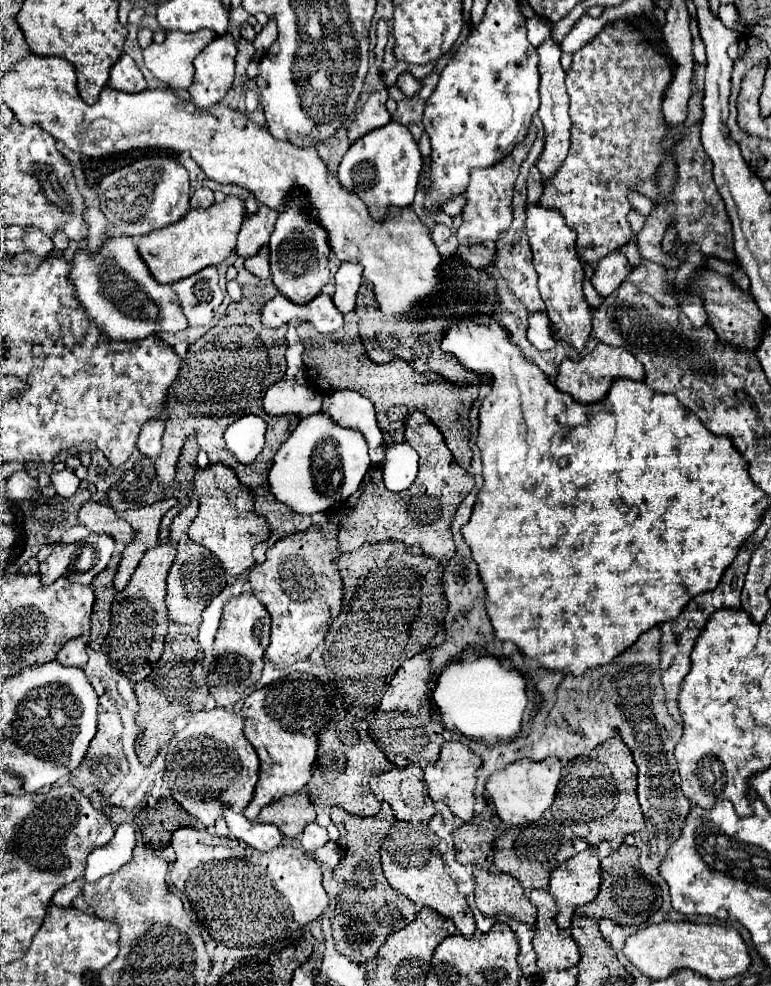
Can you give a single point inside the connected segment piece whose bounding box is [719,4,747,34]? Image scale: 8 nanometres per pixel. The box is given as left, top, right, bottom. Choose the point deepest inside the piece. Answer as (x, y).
(727, 13)

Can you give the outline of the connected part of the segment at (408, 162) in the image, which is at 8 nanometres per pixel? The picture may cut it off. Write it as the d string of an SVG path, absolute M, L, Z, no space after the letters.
M389 122L381 128L375 128L373 132L367 132L363 138L351 144L339 164L339 182L343 188L349 188L367 204L375 220L383 220L391 206L403 208L413 202L421 164L423 158L407 126Z

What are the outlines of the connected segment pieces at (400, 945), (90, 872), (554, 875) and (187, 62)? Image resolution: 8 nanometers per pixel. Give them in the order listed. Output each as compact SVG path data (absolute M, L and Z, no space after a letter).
M431 908L429 922L417 922L417 918L419 914L415 914L411 924L393 932L373 960L431 960L435 948L457 930L451 920L439 916Z
M121 824L115 830L115 836L111 838L109 844L95 848L85 867L85 880L95 882L109 872L115 872L119 866L131 860L131 852L135 848L135 830L131 824Z
M589 848L563 862L551 872L549 892L557 902L559 928L569 928L573 910L591 902L599 892L599 858L597 850Z
M211 28L197 32L171 30L163 44L151 44L143 50L147 70L173 90L187 90L191 86L195 56L215 38Z

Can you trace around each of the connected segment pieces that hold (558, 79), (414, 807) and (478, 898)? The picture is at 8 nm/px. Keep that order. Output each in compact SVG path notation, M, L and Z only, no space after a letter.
M547 38L541 46L537 46L539 52L539 74L541 74L541 84L539 84L539 94L541 94L541 106L537 110L537 116L543 122L543 130L545 130L545 146L543 152L537 160L537 168L543 174L543 180L551 178L557 170L557 166L563 162L563 158L567 156L569 150L569 128L571 128L571 120L569 120L569 98L565 92L565 70L561 68L561 46L553 40Z
M393 768L373 776L371 786L373 792L383 792L383 800L391 804L399 824L427 824L435 814L421 768Z
M475 868L475 904L483 916L495 916L499 912L511 916L523 924L535 924L537 908L527 900L521 884L507 874Z

